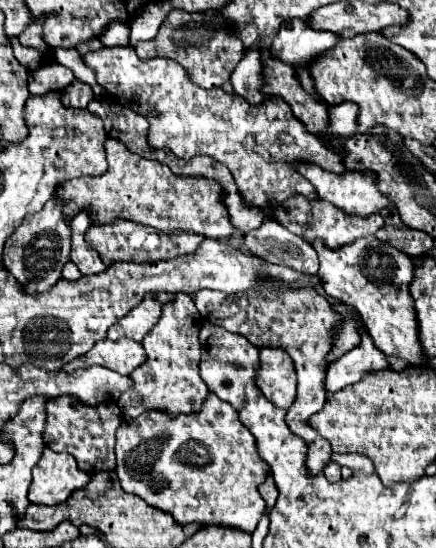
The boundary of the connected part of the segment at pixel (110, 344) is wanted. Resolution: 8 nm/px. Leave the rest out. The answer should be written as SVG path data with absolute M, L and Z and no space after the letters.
M126 337L118 341L104 339L96 343L88 353L84 353L84 357L76 357L76 361L70 361L68 365L64 365L64 371L72 373L82 367L102 365L122 375L130 375L132 369L140 367L144 361L146 361L146 353L140 343Z

